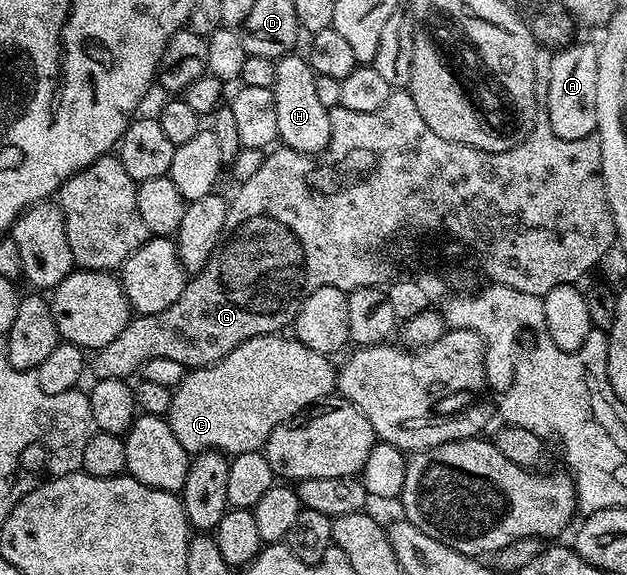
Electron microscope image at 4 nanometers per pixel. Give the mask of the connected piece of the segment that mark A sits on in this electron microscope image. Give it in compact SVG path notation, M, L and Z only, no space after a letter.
M576 41L567 44L563 50L552 53L549 64L549 96L547 111L549 124L561 140L581 140L590 138L599 129L597 124L597 68L599 67L599 52L587 42Z

